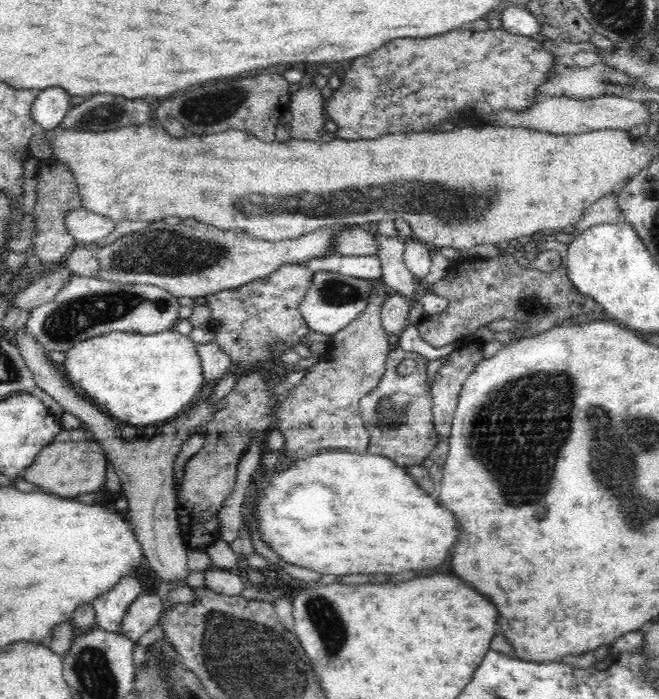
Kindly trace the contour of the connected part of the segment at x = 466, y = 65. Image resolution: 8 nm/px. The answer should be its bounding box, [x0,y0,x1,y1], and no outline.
[325,27,556,140]

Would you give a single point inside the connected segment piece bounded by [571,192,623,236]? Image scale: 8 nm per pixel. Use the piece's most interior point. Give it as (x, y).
(605, 210)

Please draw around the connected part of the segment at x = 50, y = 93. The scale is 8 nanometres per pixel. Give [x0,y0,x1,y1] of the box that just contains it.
[30,87,70,130]

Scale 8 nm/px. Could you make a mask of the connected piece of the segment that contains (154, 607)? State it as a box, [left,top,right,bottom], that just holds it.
[121,594,163,643]

